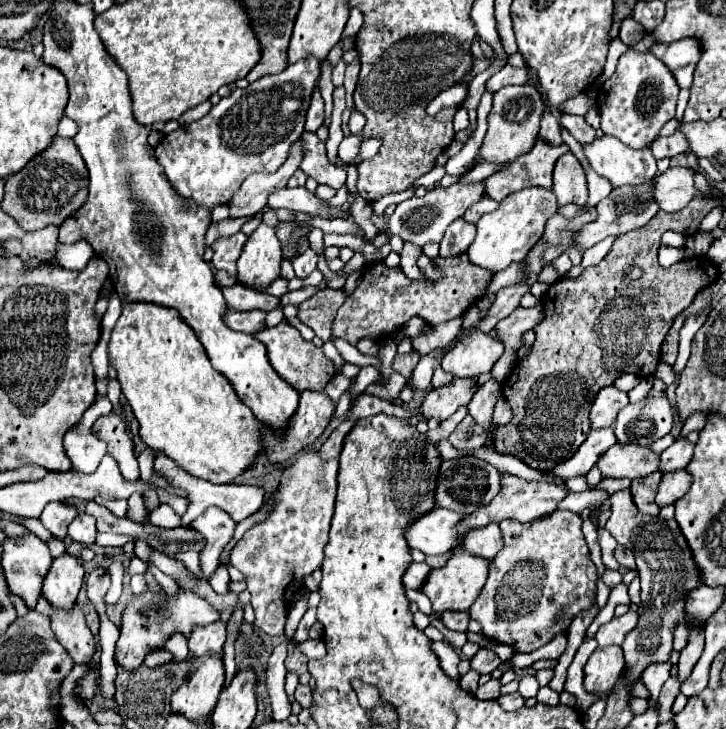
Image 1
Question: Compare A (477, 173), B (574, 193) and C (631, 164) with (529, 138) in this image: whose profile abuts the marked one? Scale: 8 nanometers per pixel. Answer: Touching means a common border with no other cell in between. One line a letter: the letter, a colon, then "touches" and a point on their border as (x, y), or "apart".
A: touches (491, 163)
B: apart
C: apart

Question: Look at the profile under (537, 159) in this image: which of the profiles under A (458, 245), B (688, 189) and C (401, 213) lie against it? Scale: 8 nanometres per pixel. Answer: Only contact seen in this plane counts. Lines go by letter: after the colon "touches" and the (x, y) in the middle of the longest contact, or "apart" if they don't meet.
A: apart
B: apart
C: touches (488, 195)

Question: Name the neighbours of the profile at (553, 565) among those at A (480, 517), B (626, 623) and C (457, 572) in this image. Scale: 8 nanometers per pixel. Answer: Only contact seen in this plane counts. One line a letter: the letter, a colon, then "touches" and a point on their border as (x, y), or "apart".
A: touches (517, 521)
B: apart
C: touches (482, 587)

